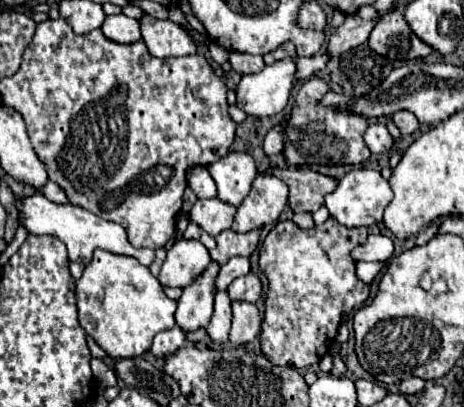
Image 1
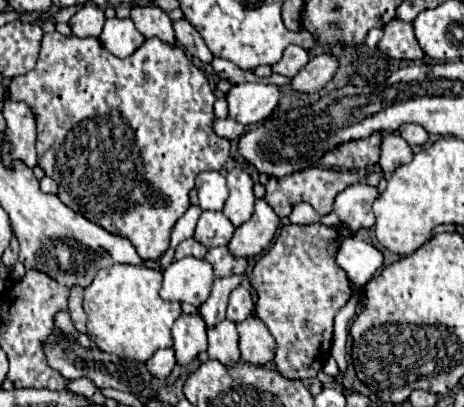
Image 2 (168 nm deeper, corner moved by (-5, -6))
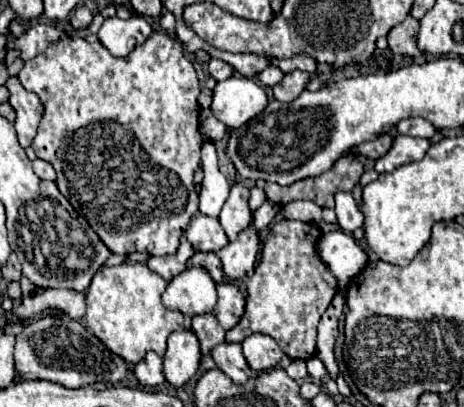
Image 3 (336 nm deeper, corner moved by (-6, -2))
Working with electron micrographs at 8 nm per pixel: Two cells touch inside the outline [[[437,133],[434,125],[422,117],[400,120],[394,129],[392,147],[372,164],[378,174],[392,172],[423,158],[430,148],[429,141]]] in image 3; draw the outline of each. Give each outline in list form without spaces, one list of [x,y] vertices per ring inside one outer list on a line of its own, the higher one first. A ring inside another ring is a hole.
[[[417,117],[400,120],[400,122],[396,124],[394,133],[405,136],[430,139],[437,133],[437,130],[434,128],[432,123],[428,122],[428,120],[425,120],[422,117]]]
[[[394,133],[393,138],[392,147],[390,147],[387,154],[375,160],[371,166],[378,174],[392,172],[396,168],[404,166],[404,164],[419,161],[431,145],[429,139],[405,136],[398,133]]]

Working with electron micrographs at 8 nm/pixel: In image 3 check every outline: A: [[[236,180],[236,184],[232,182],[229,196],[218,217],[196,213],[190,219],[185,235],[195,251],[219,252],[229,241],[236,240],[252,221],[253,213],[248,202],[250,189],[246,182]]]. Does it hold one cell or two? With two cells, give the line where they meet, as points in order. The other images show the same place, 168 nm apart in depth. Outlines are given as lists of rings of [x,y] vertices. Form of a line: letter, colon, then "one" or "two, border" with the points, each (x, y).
A: two, border (218, 217), (220, 226), (229, 240)

